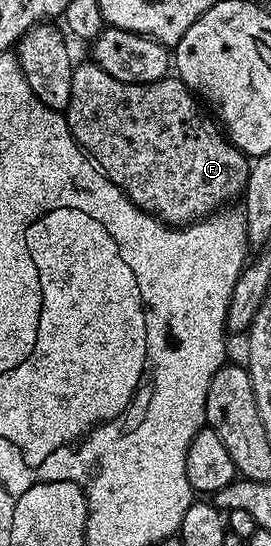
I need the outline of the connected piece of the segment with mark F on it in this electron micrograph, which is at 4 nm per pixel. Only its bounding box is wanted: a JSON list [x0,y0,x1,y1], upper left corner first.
[65,61,251,225]

